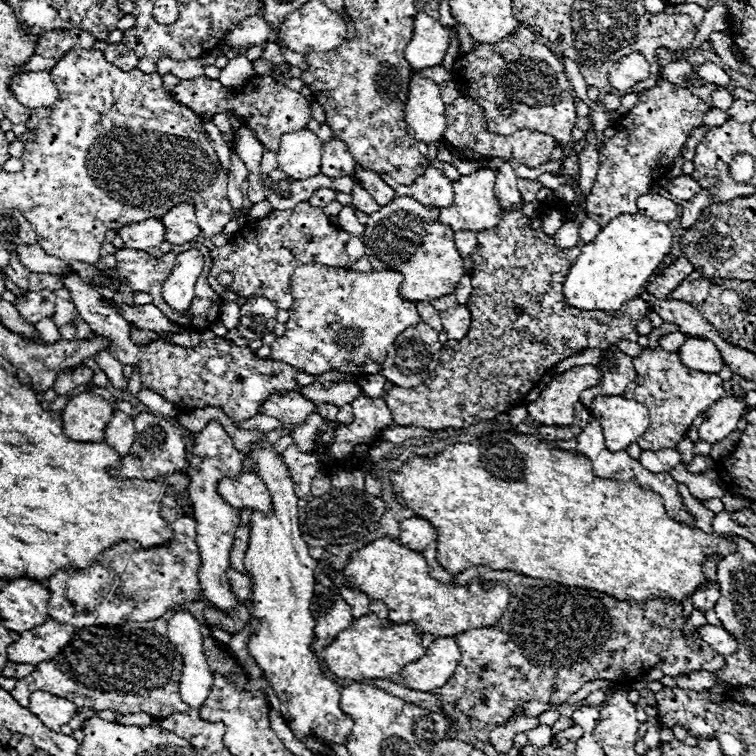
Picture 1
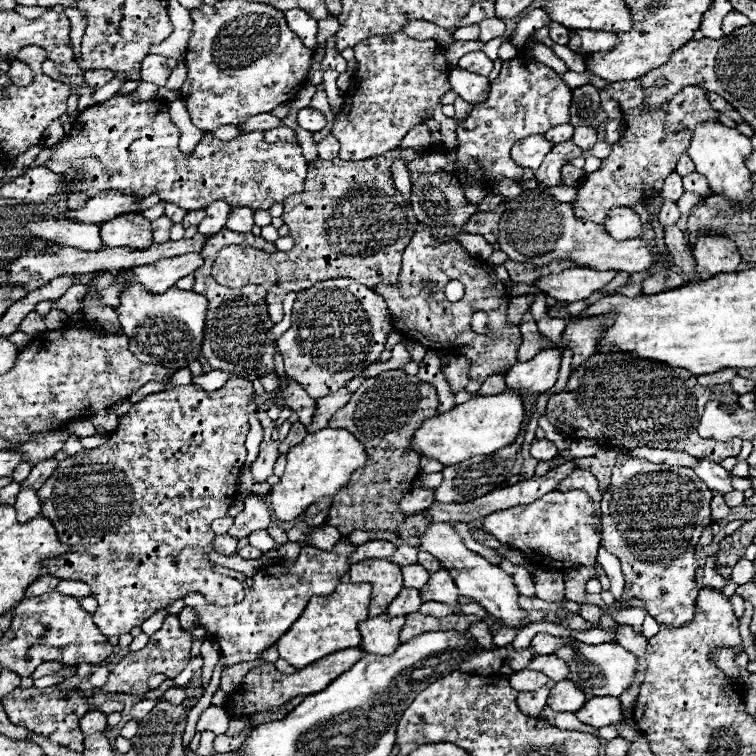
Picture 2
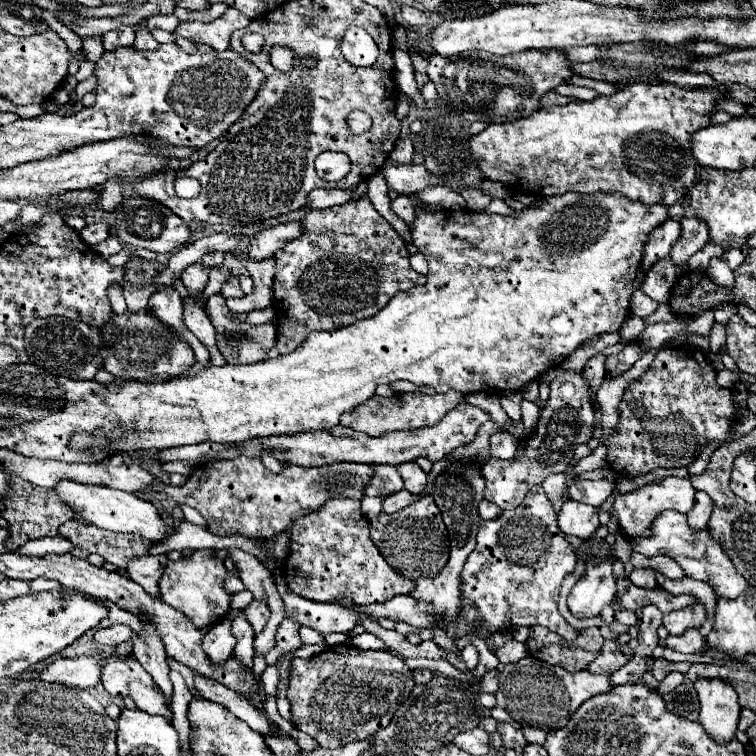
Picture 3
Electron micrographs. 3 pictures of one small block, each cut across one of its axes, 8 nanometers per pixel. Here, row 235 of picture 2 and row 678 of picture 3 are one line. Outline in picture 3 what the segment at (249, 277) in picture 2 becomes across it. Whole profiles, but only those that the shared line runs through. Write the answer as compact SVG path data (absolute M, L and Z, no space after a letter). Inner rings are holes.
M330 646L324 654L324 660L318 656L312 658L294 658L292 676L286 696L292 706L292 724L312 736L322 748L340 748L348 742L364 740L380 728L386 728L400 708L402 700L408 698L408 692L414 688L412 670L406 662L388 650L360 650L354 646Z

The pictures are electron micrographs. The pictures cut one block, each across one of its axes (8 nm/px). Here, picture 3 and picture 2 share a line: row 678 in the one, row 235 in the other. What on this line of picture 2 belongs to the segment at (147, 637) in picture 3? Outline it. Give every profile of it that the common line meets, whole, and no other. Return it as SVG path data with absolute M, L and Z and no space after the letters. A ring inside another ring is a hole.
M166 216L154 220L154 222L152 222L154 242L158 242L158 244L160 244L160 242L168 242L168 240L170 240L170 230L172 230L172 226L174 226L174 222L172 222L170 218L166 218Z

